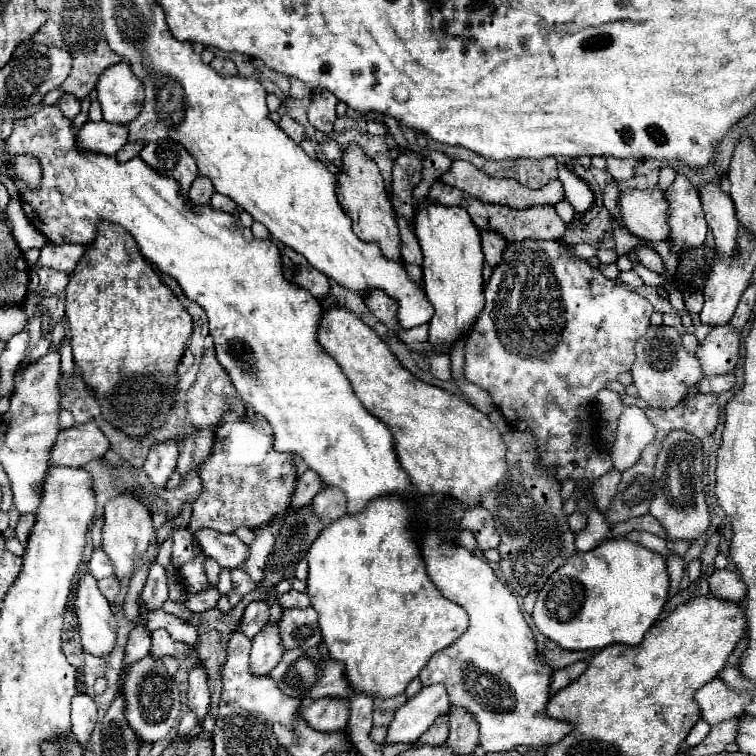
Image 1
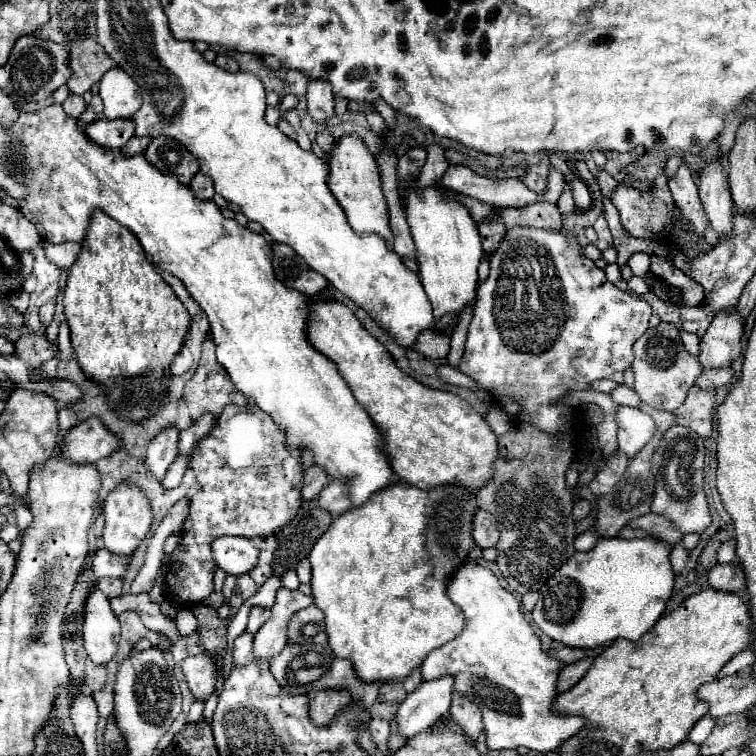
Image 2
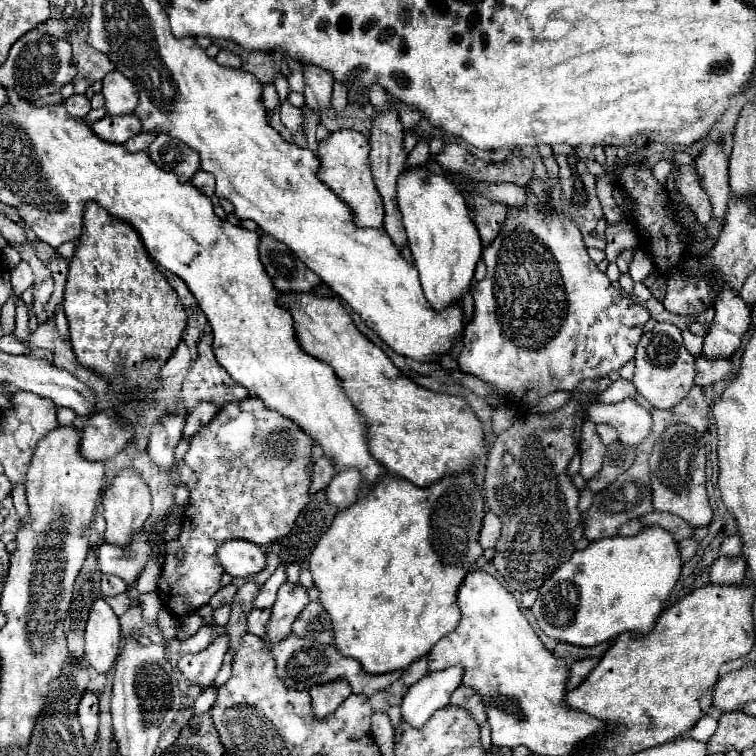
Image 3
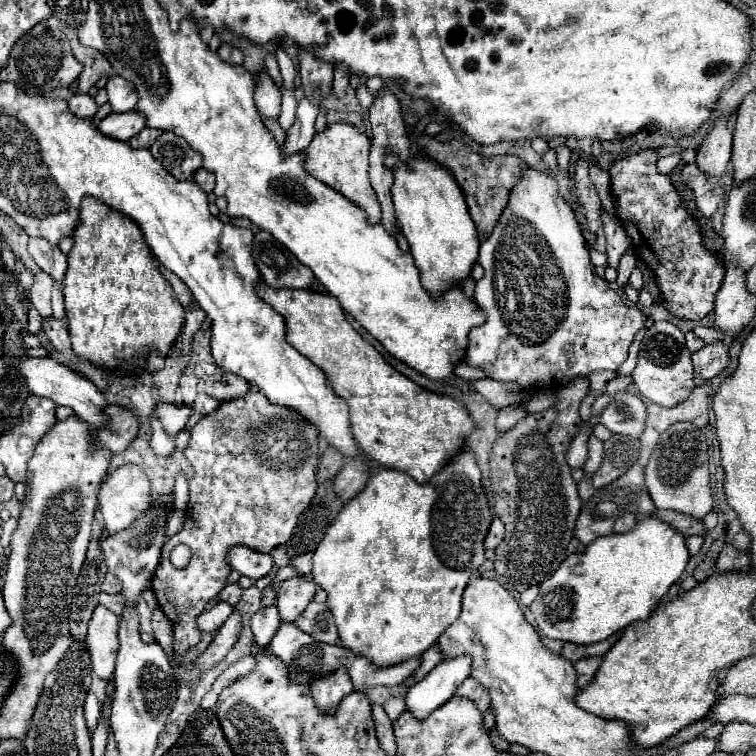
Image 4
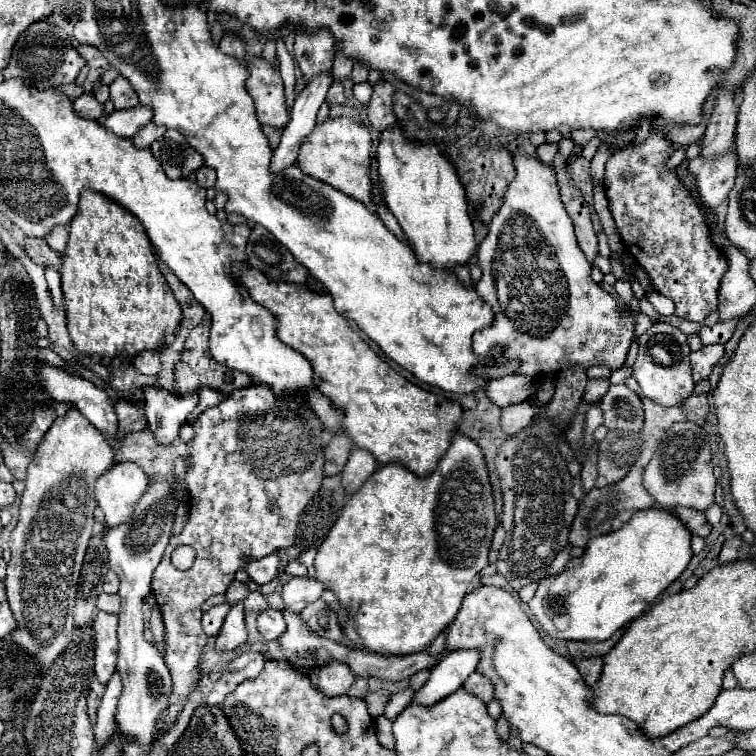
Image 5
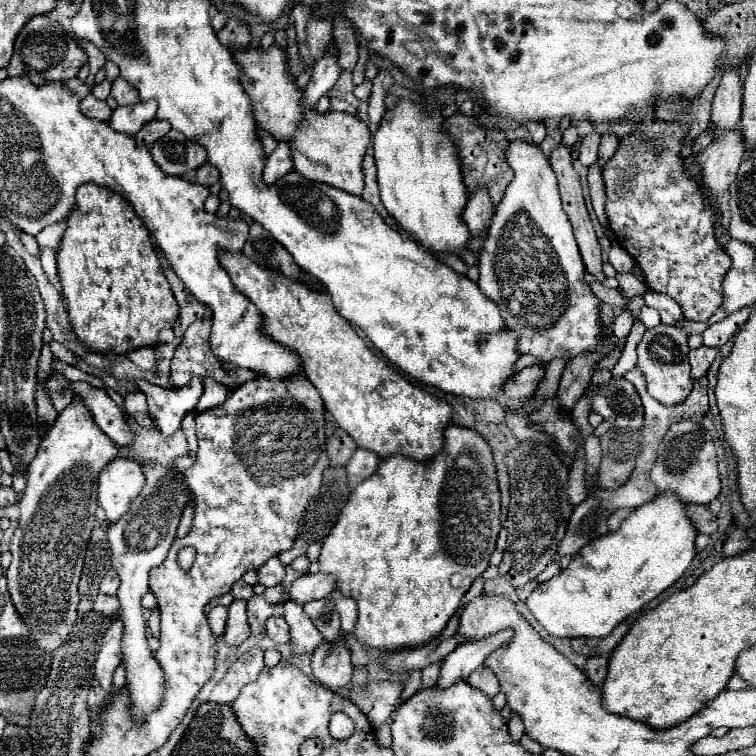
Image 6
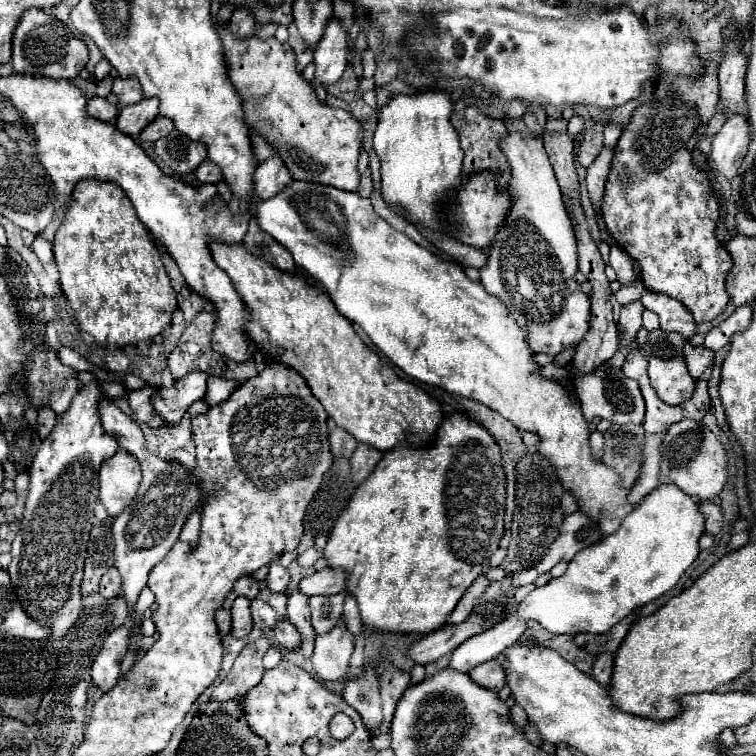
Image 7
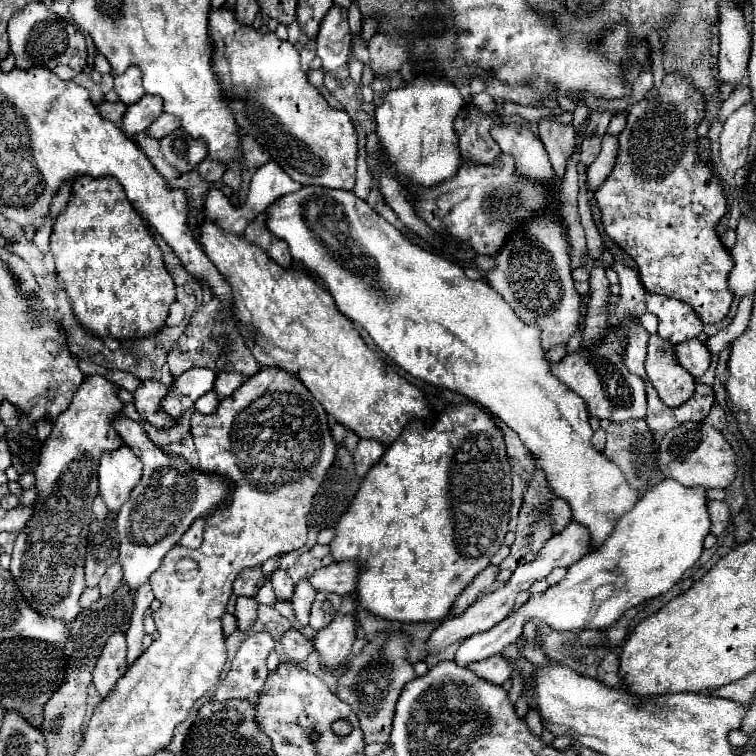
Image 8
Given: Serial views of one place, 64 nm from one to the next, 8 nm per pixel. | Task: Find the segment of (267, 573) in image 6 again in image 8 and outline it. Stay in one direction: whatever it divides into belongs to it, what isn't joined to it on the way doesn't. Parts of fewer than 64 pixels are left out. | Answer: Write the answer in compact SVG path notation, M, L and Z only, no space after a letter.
M278 568L278 570L272 574L272 586L274 586L274 592L276 592L276 598L278 598L278 600L290 602L292 594L294 594L294 584L292 584L292 580L290 580L290 576L288 576L286 570Z

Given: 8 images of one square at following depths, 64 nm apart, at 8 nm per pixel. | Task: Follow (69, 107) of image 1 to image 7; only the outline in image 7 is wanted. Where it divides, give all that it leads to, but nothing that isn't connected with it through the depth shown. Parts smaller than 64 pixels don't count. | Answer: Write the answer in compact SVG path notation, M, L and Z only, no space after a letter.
M92 98L88 100L88 114L98 118L98 120L104 120L104 122L114 122L116 116L120 112L120 106L118 104L110 104L108 100L104 98Z

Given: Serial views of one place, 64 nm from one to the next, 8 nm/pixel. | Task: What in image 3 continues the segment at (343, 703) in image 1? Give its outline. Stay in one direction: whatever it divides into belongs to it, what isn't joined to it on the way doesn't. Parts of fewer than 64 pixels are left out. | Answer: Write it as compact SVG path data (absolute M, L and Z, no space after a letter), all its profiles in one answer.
M332 680L314 686L310 690L310 696L312 696L312 708L316 718L326 718L326 714L332 714L350 694L352 690L346 680Z

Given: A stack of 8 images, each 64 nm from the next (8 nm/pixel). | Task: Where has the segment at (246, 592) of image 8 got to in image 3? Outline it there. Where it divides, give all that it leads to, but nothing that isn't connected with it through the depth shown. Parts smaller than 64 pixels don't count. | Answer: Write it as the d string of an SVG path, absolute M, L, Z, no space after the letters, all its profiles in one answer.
M228 584L228 586L220 588L220 590L214 594L214 598L210 600L210 606L212 606L212 608L220 608L222 604L232 604L232 602L236 600L236 592L238 592L238 588L236 588L234 584Z

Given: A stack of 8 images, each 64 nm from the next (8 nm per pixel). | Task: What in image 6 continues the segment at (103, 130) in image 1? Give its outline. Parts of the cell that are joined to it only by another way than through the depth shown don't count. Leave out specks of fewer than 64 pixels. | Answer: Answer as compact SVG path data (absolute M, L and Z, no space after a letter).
M154 100L150 102L138 102L134 106L118 106L110 118L110 126L116 132L124 132L134 136L146 122L152 122L156 118L158 104Z

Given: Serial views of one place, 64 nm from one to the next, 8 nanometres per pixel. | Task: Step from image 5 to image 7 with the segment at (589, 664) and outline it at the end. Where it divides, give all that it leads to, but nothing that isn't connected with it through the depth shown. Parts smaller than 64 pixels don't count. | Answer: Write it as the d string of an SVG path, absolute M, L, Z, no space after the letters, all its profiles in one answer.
M600 654L594 662L594 670L592 670L592 678L602 684L602 686L610 686L612 682L612 668L614 668L614 654Z

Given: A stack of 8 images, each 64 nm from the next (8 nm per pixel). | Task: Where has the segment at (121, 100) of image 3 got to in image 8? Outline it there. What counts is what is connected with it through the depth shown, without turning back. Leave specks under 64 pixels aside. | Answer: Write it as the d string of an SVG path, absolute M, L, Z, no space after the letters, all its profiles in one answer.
M130 66L124 74L114 78L114 90L120 96L120 100L124 104L134 104L144 96L144 88L142 88L142 72L138 70L138 66Z

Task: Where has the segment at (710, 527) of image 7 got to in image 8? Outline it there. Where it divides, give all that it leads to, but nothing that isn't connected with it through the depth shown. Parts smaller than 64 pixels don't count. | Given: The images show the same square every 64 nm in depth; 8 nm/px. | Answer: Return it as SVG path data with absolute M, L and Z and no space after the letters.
M712 500L712 502L708 502L708 508L710 508L710 516L712 516L712 534L720 536L724 532L724 528L728 528L728 524L730 524L730 506L728 506L728 502Z

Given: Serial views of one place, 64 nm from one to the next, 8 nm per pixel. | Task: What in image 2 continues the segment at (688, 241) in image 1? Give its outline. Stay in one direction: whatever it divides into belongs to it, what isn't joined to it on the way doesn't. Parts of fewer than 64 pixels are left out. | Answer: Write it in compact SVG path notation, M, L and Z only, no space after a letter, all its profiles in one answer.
M682 164L668 184L670 184L670 192L672 192L674 202L678 204L680 212L682 212L682 218L694 228L696 234L702 236L708 226L708 218L706 218L704 206L700 202L698 186L694 182L692 170L686 164Z

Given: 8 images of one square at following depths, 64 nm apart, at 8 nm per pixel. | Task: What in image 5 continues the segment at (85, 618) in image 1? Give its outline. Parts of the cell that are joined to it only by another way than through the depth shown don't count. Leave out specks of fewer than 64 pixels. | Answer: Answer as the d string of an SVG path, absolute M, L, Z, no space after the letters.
M98 612L94 624L94 640L96 640L96 658L94 658L94 670L102 684L108 684L110 676L116 670L116 658L118 658L118 618L114 614Z

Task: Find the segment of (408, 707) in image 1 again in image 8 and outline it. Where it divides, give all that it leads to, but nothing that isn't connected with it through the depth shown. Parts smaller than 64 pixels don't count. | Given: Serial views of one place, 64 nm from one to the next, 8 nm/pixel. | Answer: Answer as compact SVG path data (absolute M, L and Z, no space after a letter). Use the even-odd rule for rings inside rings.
M664 478L662 482L646 490L636 506L632 506L632 510L622 514L612 534L598 550L588 552L568 568L568 574L560 584L548 588L544 594L532 596L520 610L504 618L492 630L466 638L460 644L454 662L462 668L468 668L470 662L500 654L504 646L516 642L526 620L542 620L554 630L610 626L630 606L668 592L680 580L680 576L700 558L702 542L708 534L710 514L706 488L686 488L680 482ZM604 584L616 584L614 594L606 600L604 594L600 594Z

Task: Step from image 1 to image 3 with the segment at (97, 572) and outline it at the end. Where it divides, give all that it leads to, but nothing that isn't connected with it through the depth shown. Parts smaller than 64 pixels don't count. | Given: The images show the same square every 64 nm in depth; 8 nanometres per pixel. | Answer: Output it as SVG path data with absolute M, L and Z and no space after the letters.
M146 528L136 532L130 538L130 542L132 542L130 548L118 548L108 542L98 546L98 564L102 574L114 574L122 578L128 584L128 588L136 586L138 576L142 574L146 562L152 558L154 552L152 548L154 538Z

